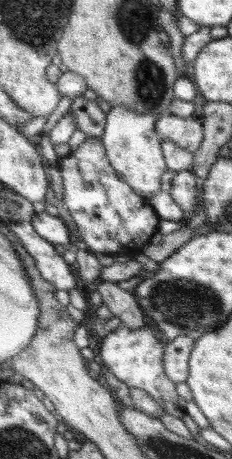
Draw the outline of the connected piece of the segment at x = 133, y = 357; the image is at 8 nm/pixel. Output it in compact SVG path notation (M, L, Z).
M147 322L145 326L136 330L120 326L100 341L97 359L103 368L107 368L118 380L129 387L147 392L161 406L164 413L180 419L186 414L186 401L176 392L175 382L166 376L163 369L164 344L158 330Z

